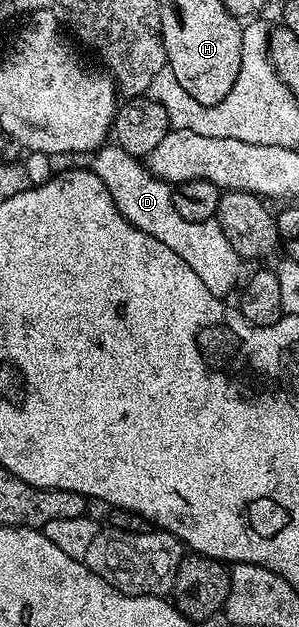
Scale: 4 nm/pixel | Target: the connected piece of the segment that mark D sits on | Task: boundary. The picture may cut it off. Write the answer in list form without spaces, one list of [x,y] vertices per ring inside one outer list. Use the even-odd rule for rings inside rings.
[[[105,143],[91,154],[90,168],[94,175],[98,175],[98,179],[102,179],[106,191],[110,191],[110,199],[114,199],[120,214],[134,228],[146,231],[146,235],[154,235],[158,243],[166,243],[166,247],[170,247],[174,255],[179,255],[198,274],[198,279],[206,283],[206,291],[210,291],[218,298],[227,298],[229,296],[227,293],[232,288],[235,290],[241,280],[242,258],[236,254],[234,247],[230,247],[230,239],[226,239],[220,224],[214,219],[210,221],[182,219],[182,215],[178,215],[172,202],[173,186],[155,177],[141,158],[139,161],[122,146],[112,144]]]

